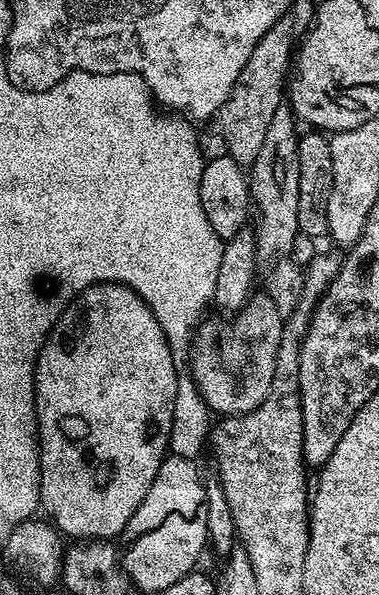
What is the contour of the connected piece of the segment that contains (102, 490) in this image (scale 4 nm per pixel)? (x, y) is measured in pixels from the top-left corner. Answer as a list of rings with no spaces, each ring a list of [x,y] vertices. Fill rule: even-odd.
[[[114,285],[103,291],[106,291],[103,295],[94,295],[98,293],[83,293],[77,296],[76,302],[68,311],[70,328],[68,328],[67,331],[61,331],[61,329],[55,330],[53,334],[47,338],[46,343],[38,354],[38,364],[34,371],[34,400],[38,404],[38,446],[40,448],[38,456],[40,457],[40,465],[42,466],[42,502],[40,507],[43,512],[46,510],[47,513],[50,514],[50,516],[48,516],[49,522],[53,524],[63,536],[69,537],[69,535],[71,535],[71,540],[74,541],[110,541],[115,538],[113,535],[121,536],[123,532],[125,532],[128,521],[132,517],[132,513],[136,513],[136,509],[144,501],[144,497],[149,495],[152,481],[158,476],[160,465],[164,462],[170,450],[170,434],[172,433],[172,421],[174,420],[174,406],[176,405],[176,397],[178,396],[178,388],[180,386],[180,380],[178,380],[179,364],[174,358],[174,352],[170,350],[170,342],[166,339],[164,329],[160,325],[160,321],[155,317],[150,306],[148,306],[131,287]]]

